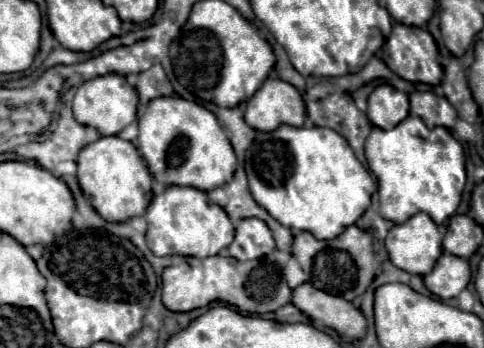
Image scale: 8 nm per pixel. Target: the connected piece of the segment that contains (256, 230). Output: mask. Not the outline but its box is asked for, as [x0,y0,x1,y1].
[226,219,274,261]

